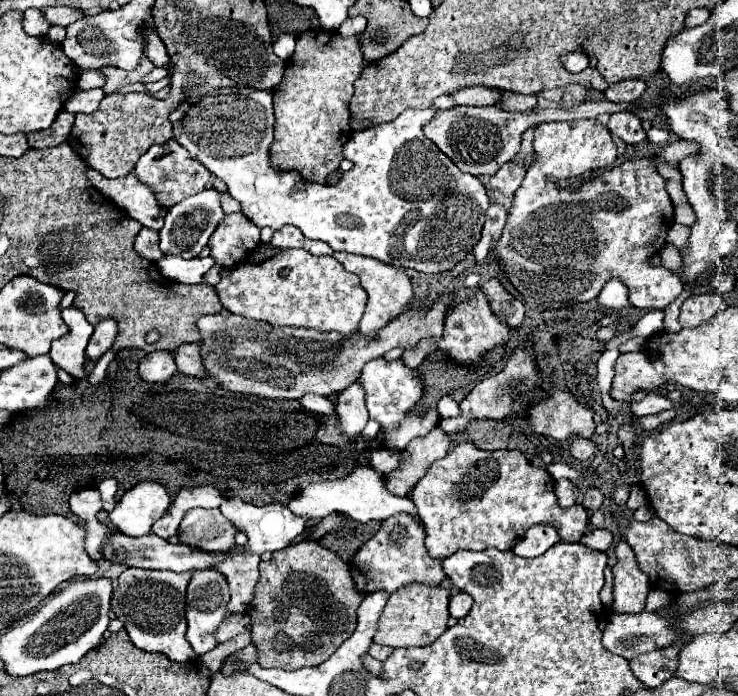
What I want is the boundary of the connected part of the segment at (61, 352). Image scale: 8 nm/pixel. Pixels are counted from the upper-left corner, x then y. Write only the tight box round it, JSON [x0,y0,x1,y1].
[50,306,94,378]

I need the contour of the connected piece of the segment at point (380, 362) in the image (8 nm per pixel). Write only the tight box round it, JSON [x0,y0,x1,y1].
[360,358,438,450]

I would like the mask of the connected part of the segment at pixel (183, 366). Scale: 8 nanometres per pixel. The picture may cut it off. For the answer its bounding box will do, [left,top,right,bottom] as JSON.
[174,346,206,378]

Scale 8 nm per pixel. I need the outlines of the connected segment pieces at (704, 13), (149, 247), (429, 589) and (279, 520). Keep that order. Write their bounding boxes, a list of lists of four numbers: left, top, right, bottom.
[[686,8,710,28],[134,228,164,262],[374,584,450,648],[220,498,306,556]]

